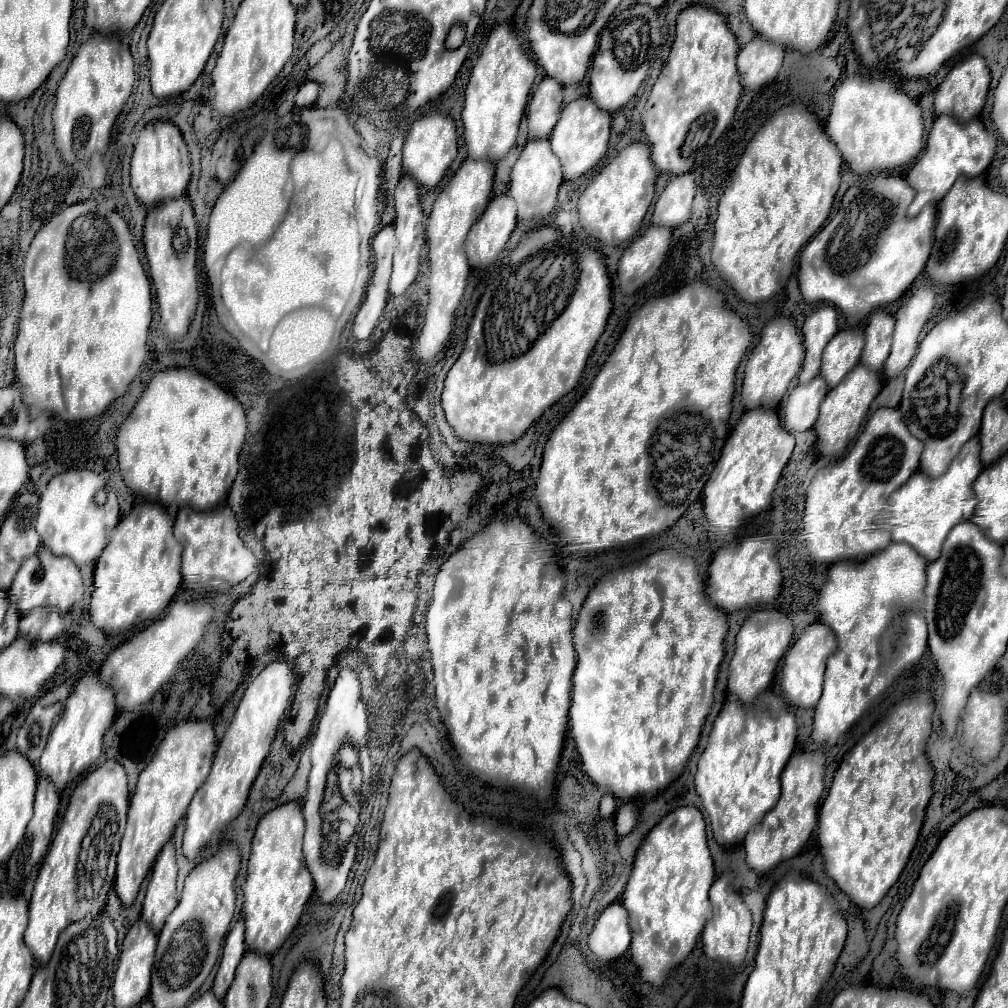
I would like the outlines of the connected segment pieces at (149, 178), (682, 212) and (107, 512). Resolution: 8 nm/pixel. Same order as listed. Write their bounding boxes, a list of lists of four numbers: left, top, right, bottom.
[[130,122,192,206],[652,174,696,228],[36,470,120,566]]

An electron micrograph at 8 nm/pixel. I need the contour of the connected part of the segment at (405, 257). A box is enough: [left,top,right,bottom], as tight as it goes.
[390,174,426,296]

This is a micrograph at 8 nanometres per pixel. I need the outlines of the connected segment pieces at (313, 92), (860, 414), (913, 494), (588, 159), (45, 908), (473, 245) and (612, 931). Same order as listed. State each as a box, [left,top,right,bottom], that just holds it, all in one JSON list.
[[296,82,320,108],[814,364,882,458],[878,436,980,562],[550,96,610,180],[24,764,130,966],[464,194,516,268],[588,902,630,962]]

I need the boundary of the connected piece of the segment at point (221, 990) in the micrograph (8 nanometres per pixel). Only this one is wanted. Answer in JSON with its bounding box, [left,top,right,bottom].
[212,920,246,1000]

